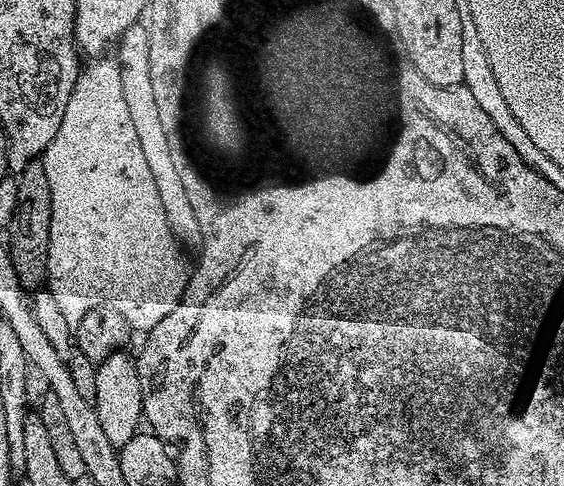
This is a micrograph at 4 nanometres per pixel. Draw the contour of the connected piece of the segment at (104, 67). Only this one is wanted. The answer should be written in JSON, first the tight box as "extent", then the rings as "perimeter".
{"extent":[40,54,188,334],"perimeter":[[[106,54],[101,58],[94,58],[89,61],[90,64],[81,69],[78,74],[78,81],[74,84],[72,94],[68,98],[68,107],[64,109],[64,118],[60,122],[60,130],[56,130],[56,138],[52,138],[52,142],[48,146],[48,150],[42,153],[40,162],[44,166],[44,174],[48,174],[48,190],[52,190],[52,226],[50,227],[50,241],[48,242],[48,262],[46,263],[46,284],[48,291],[52,294],[52,298],[56,298],[56,303],[60,305],[60,310],[64,313],[64,318],[72,326],[77,326],[84,314],[88,314],[88,310],[93,308],[111,308],[116,314],[124,314],[124,318],[128,318],[131,329],[136,333],[145,334],[152,329],[161,325],[164,318],[168,318],[168,314],[178,311],[178,303],[182,301],[182,295],[186,293],[188,287],[188,268],[186,272],[186,260],[182,257],[184,251],[183,245],[180,243],[174,231],[170,228],[168,222],[168,214],[164,214],[164,202],[160,202],[160,190],[156,190],[156,178],[152,178],[152,170],[148,166],[148,158],[144,158],[144,150],[140,146],[140,138],[136,138],[136,126],[132,126],[132,114],[128,106],[128,98],[126,97],[126,81],[122,78],[122,65],[118,63],[113,55]]]}

